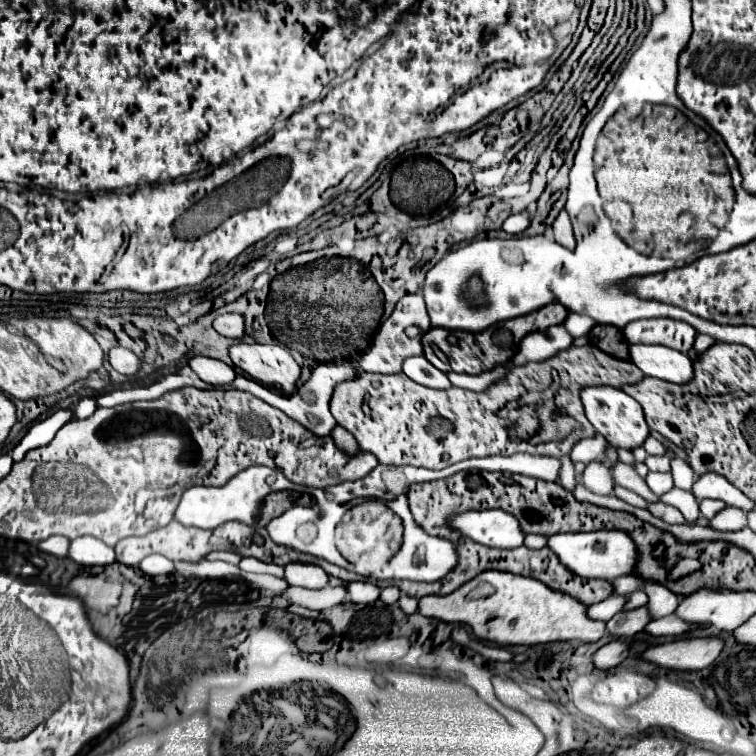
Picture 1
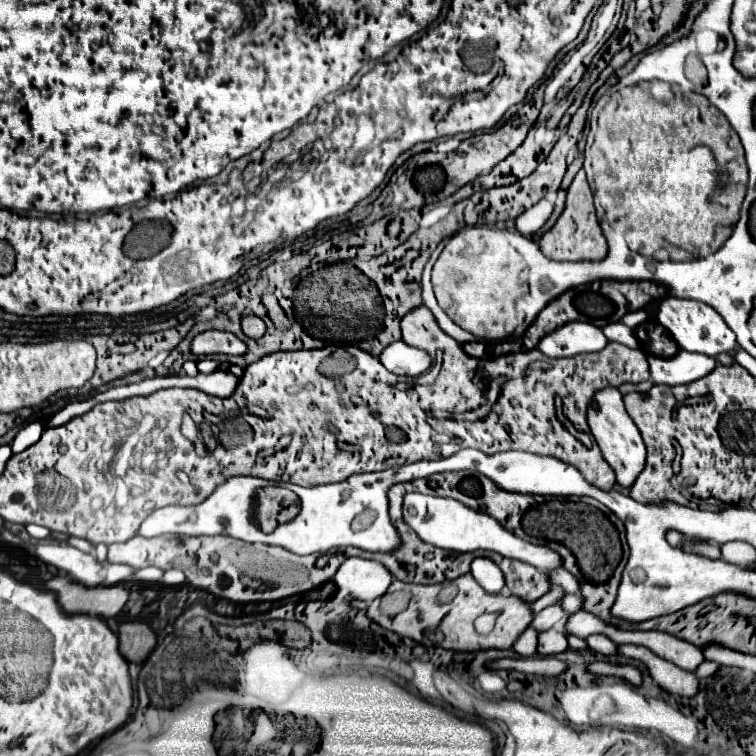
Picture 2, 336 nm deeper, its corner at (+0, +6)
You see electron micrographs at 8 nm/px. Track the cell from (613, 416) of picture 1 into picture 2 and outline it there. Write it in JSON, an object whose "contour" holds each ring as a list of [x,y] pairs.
{"contour":[[[609,387],[609,389],[597,391],[591,405],[589,405],[587,419],[589,419],[591,435],[595,437],[595,441],[601,449],[605,461],[609,463],[609,467],[615,471],[617,485],[631,487],[633,481],[639,477],[639,473],[645,467],[645,445],[643,445],[639,429],[635,427],[635,423],[631,421],[631,417],[625,411],[623,395],[619,393],[619,389]]]}

